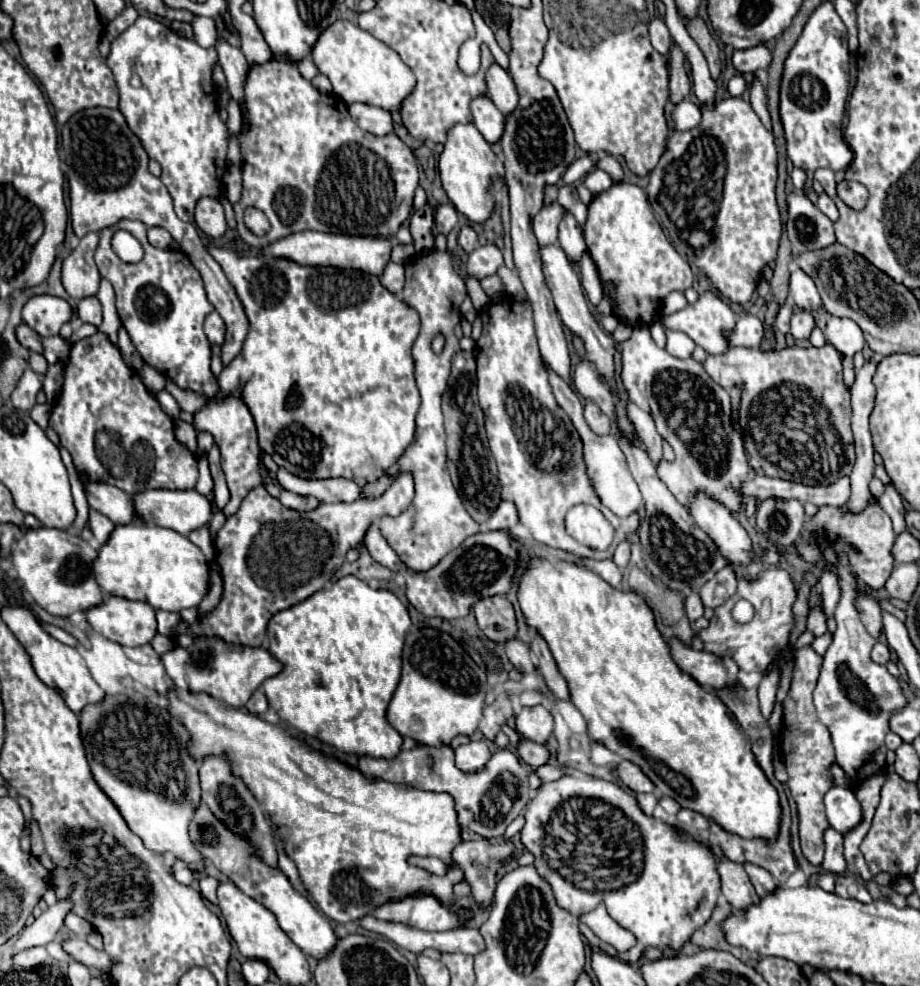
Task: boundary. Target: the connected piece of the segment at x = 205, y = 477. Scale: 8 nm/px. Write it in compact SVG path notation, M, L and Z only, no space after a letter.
M207 456L199 458L199 480L197 480L197 486L195 490L203 496L209 496L211 490L213 490L213 480L211 480L211 474L209 474L209 466L207 466Z

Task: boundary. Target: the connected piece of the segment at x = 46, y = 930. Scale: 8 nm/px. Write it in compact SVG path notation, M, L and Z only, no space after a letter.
M69 890L67 898L57 900L55 906L49 906L31 926L27 926L19 934L19 938L15 942L15 952L49 944L55 938L55 934L61 930L63 920L71 910L73 910L73 900L71 900L71 890Z

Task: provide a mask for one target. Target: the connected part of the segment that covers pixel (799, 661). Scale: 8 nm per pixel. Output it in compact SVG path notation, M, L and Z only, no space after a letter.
M803 646L795 652L793 660L795 660L795 666L793 666L791 688L783 702L783 728L785 730L783 730L781 748L783 748L783 762L787 766L787 774L789 774L787 786L799 808L801 850L811 864L821 864L823 832L829 826L829 822L825 818L823 796L833 786L833 782L829 782L829 774L825 774L825 766L829 766L829 762L835 760L831 734L829 734L827 726L817 718L815 704L813 704L813 688L817 684L823 658L811 646Z

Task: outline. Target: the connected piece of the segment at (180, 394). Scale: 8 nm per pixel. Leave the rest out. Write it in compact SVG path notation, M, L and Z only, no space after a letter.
M167 380L167 390L175 396L175 400L179 402L179 406L181 406L181 410L185 410L185 412L197 412L203 404L205 404L205 400L203 398L199 398L197 394L193 394L193 392L187 392L187 390L181 390L175 382L169 382Z

